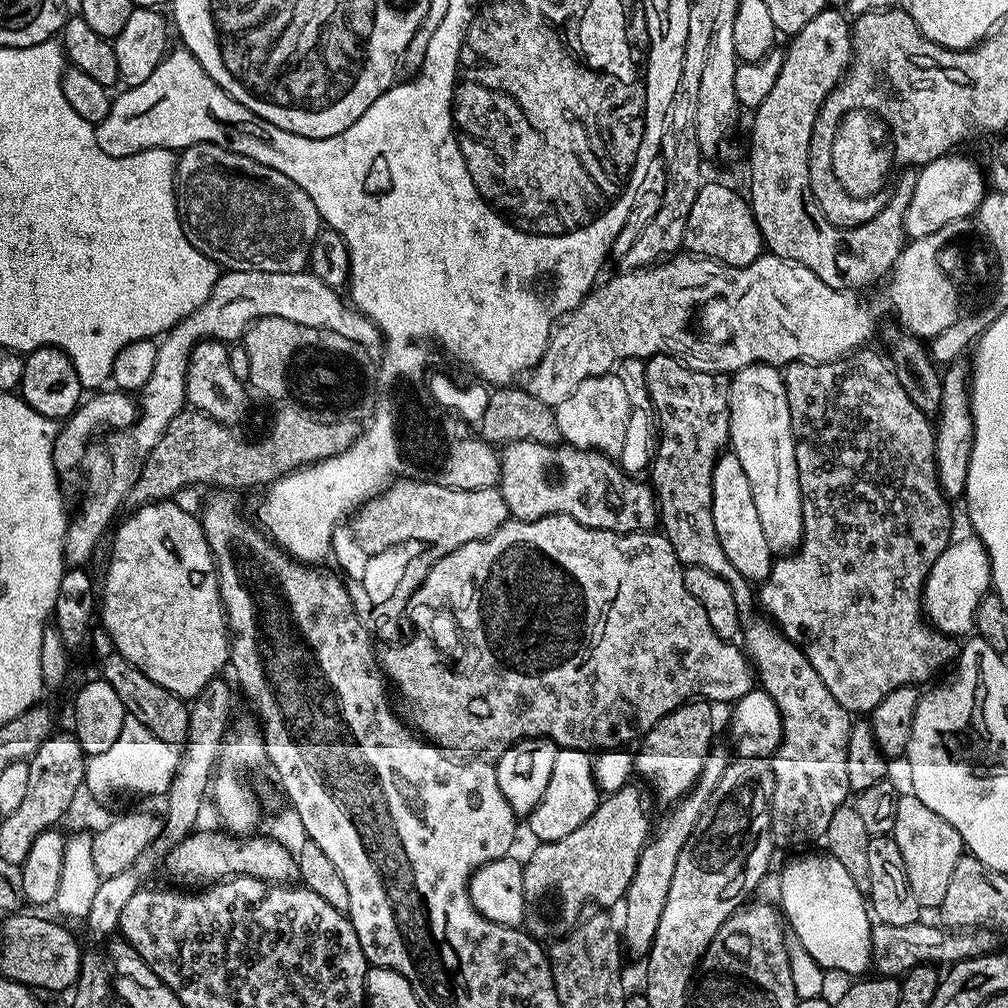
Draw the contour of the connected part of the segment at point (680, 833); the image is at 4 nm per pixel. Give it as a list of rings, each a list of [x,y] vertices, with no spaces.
[[[713,746],[708,749],[708,757],[702,766],[702,774],[696,785],[667,809],[664,821],[659,821],[654,835],[640,851],[638,866],[634,870],[634,878],[624,895],[624,928],[622,924],[622,944],[632,956],[647,957],[654,942],[654,930],[658,930],[658,918],[662,918],[662,906],[666,906],[666,894],[670,894],[670,878],[674,878],[674,866],[678,866],[678,854],[682,854],[682,846],[694,834],[694,826],[698,826],[698,818],[702,818],[702,810],[706,810],[706,802],[714,794],[718,782],[722,782],[722,774],[726,774],[730,763],[730,752],[727,747]]]

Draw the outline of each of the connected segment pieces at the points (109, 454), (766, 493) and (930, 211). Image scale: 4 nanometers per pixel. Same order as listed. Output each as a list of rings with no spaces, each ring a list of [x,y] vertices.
[[[225,271],[218,279],[210,298],[198,306],[186,318],[182,318],[158,344],[158,362],[150,382],[142,390],[138,400],[139,416],[131,428],[112,430],[103,437],[104,444],[93,442],[84,454],[84,497],[80,500],[80,513],[68,521],[64,539],[64,559],[69,565],[84,566],[96,552],[100,539],[108,527],[113,527],[117,519],[116,511],[120,503],[128,500],[134,482],[150,454],[150,450],[162,438],[166,426],[186,408],[186,370],[194,345],[209,338],[221,342],[236,342],[252,321],[267,316],[290,318],[302,326],[314,326],[322,330],[334,330],[354,343],[363,345],[364,336],[377,339],[378,332],[371,320],[346,303],[345,297],[337,289],[326,286],[322,278],[312,271],[302,272],[233,272]]]
[[[751,364],[731,373],[730,386],[730,451],[742,462],[746,478],[750,482],[750,491],[754,493],[754,506],[758,509],[758,518],[770,542],[774,554],[787,554],[800,546],[804,539],[802,522],[802,494],[798,486],[798,466],[796,465],[796,438],[792,435],[790,406],[786,398],[784,377],[779,367],[770,364]]]
[[[949,154],[939,156],[923,165],[916,172],[914,198],[910,198],[904,219],[905,233],[912,240],[926,238],[935,232],[944,232],[947,224],[955,220],[964,220],[967,216],[975,217],[980,211],[980,204],[986,195],[986,172],[972,160],[964,156]]]

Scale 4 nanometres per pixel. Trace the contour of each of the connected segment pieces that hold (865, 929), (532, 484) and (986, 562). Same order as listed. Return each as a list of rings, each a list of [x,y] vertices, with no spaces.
[[[796,854],[792,861],[785,866],[781,872],[778,872],[778,899],[779,907],[782,909],[783,919],[786,921],[787,927],[790,929],[791,935],[803,946],[806,954],[810,954],[810,958],[814,958],[814,962],[818,962],[820,967],[825,970],[837,968],[840,972],[849,972],[852,978],[859,977],[872,964],[872,926],[873,921],[870,919],[870,908],[866,903],[865,893],[858,890],[858,886],[854,882],[854,878],[850,878],[849,872],[846,871],[846,866],[842,866],[840,860],[834,859],[830,854],[823,854],[824,856],[800,856],[804,854]]]
[[[514,442],[503,445],[500,452],[500,482],[498,490],[508,507],[509,517],[517,520],[537,520],[543,516],[569,516],[582,526],[611,532],[651,532],[658,524],[655,491],[635,475],[629,474],[609,456],[599,450],[574,448],[563,442]]]
[[[967,534],[959,540],[953,539],[942,554],[934,562],[934,566],[928,571],[928,577],[924,583],[924,595],[922,597],[922,611],[929,624],[937,628],[940,632],[945,632],[947,636],[953,638],[967,637],[976,626],[976,611],[982,602],[982,598],[987,596],[992,588],[992,567],[986,546],[975,534]]]

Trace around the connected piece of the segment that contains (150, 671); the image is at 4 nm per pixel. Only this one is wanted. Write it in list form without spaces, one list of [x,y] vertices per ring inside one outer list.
[[[157,500],[155,504],[141,504],[135,509],[133,516],[128,516],[124,521],[119,521],[115,529],[116,537],[112,540],[112,557],[108,560],[108,569],[104,572],[104,588],[102,584],[102,595],[98,600],[98,620],[104,623],[104,628],[108,631],[108,636],[112,639],[115,651],[122,658],[126,658],[150,682],[158,682],[170,694],[180,697],[181,700],[188,702],[196,697],[200,691],[209,684],[210,681],[217,679],[220,672],[230,660],[230,633],[228,631],[228,618],[224,611],[224,604],[220,601],[220,578],[216,575],[216,559],[212,556],[210,546],[206,542],[204,525],[199,519],[196,520],[184,508],[179,508],[172,500]]]

